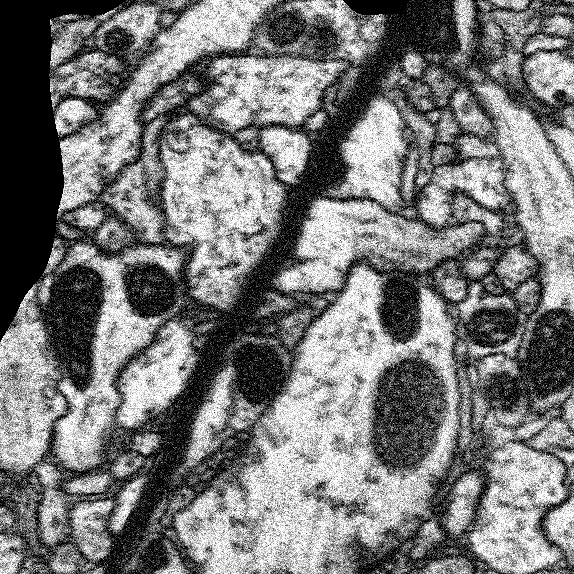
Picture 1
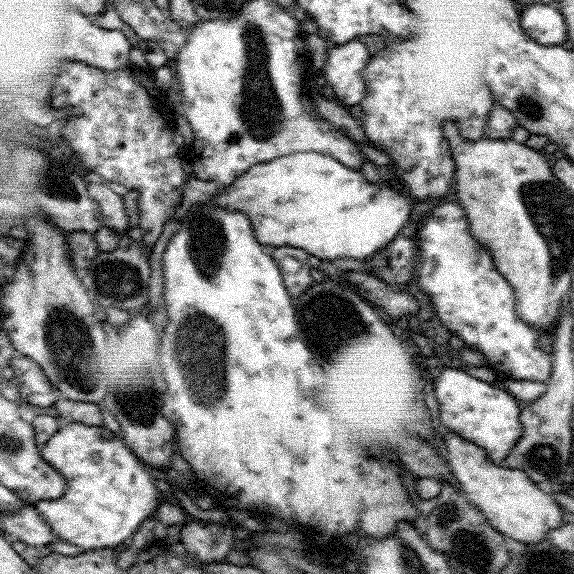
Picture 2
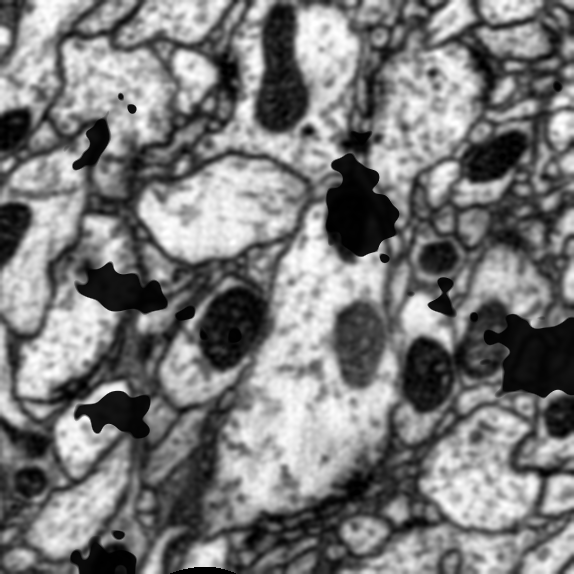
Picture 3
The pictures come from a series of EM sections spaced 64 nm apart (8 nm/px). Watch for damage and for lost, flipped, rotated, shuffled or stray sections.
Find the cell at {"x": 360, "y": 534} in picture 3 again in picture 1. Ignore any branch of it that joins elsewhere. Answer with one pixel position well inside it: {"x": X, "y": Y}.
{"x": 443, "y": 573}

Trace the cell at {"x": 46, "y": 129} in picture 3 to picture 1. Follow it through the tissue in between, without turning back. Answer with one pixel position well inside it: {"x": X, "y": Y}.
{"x": 115, "y": 235}

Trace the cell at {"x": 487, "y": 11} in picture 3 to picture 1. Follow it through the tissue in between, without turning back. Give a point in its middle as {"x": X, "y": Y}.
{"x": 553, "y": 79}

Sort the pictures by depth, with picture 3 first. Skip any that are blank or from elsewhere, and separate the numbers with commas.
3, 2, 1

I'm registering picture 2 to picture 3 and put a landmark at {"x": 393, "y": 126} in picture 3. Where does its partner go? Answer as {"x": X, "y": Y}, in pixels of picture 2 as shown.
{"x": 149, "y": 139}

